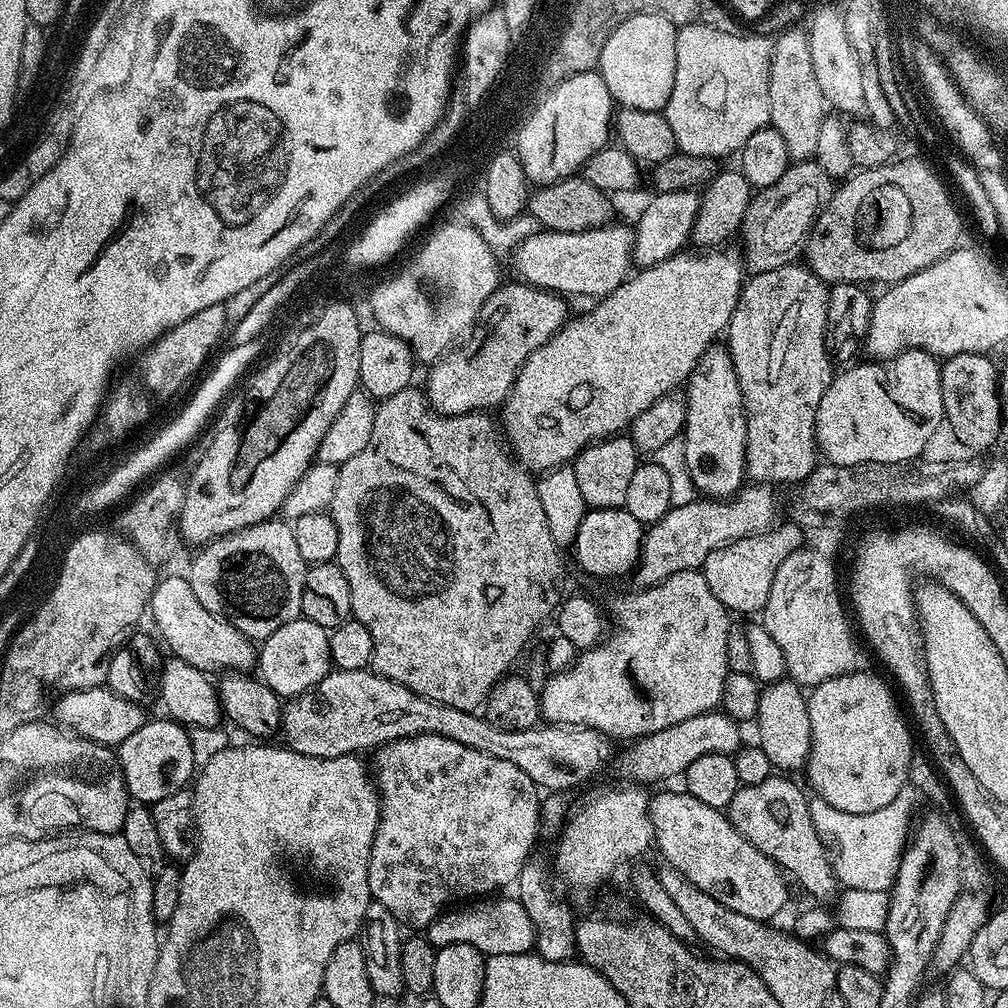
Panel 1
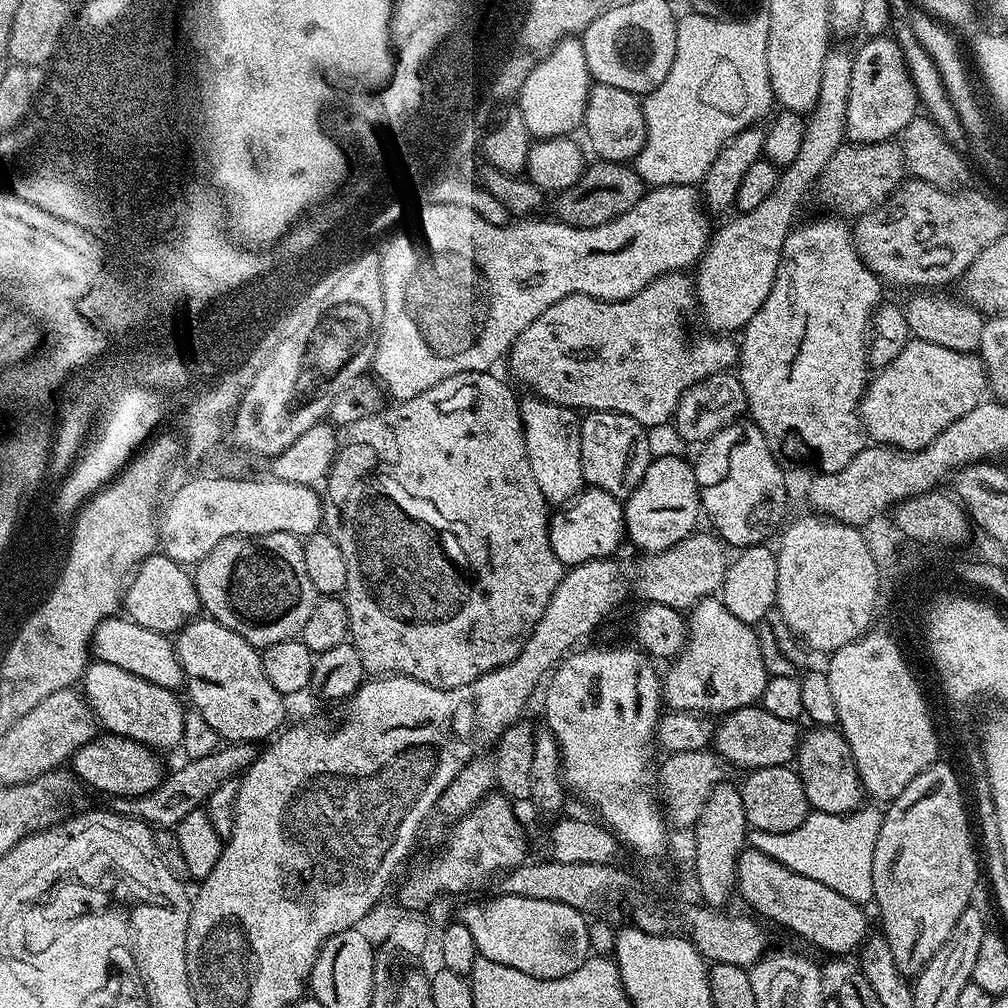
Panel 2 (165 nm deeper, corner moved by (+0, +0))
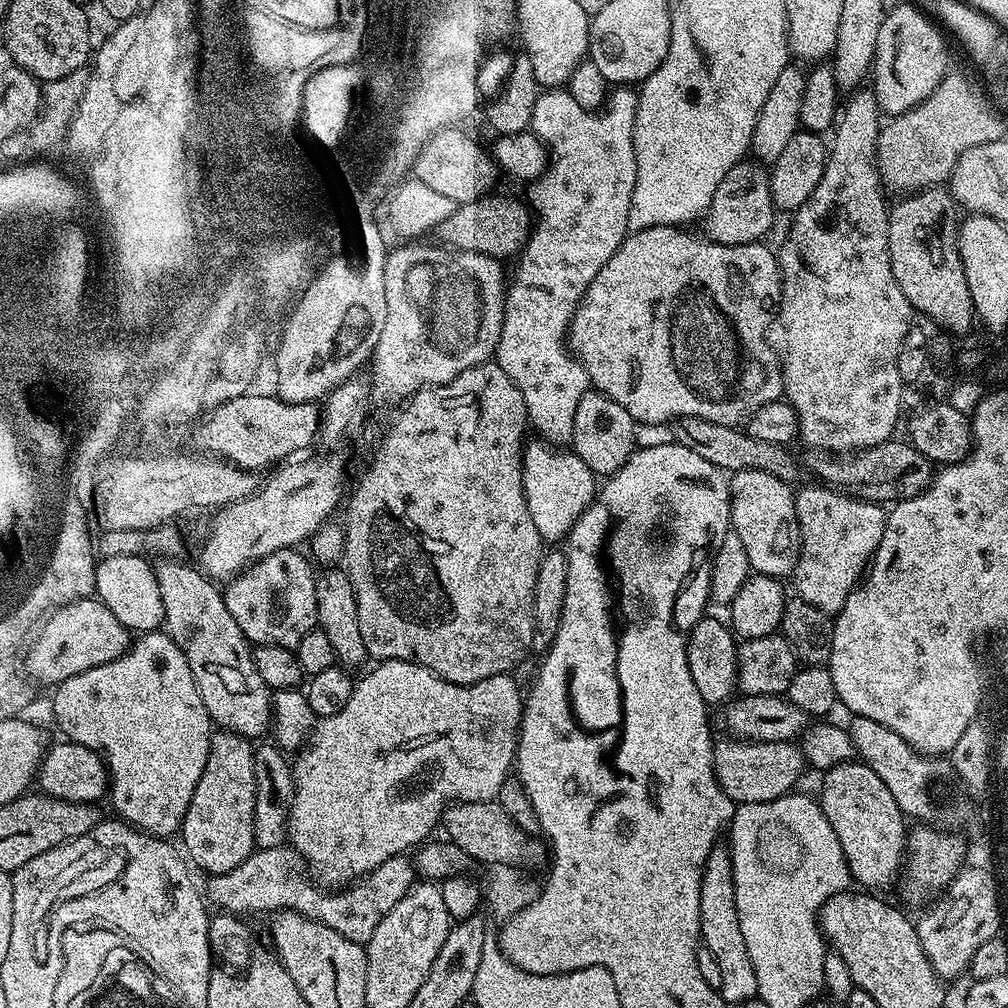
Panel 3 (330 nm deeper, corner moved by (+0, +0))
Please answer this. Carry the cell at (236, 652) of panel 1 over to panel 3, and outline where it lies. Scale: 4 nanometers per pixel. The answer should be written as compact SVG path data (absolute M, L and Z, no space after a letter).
M143 555L103 559L96 572L95 593L110 608L118 622L136 634L157 631L164 623L162 594L158 588L155 567Z

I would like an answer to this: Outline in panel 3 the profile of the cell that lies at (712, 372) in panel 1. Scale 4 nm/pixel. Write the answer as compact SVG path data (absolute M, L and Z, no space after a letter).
M742 470L731 473L728 489L732 494L730 528L742 542L742 550L746 550L749 569L761 576L791 577L801 549L793 485L762 470Z

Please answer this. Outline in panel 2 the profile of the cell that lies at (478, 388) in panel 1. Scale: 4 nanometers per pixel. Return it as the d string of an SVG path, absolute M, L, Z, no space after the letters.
M683 271L667 272L629 300L595 300L574 294L554 302L513 342L506 357L513 381L521 380L535 395L564 408L588 412L617 412L650 429L667 424L686 390L708 376L727 373L737 363L735 339L709 330L700 314L696 285Z

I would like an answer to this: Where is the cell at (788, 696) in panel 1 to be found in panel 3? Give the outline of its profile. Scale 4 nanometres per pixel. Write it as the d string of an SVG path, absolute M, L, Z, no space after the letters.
M863 762L839 764L827 769L823 776L818 803L826 814L826 822L834 826L838 842L842 842L842 854L848 859L852 880L860 883L857 885L864 890L880 890L876 888L888 888L891 884L893 887L903 869L908 842L908 832L904 828L906 817L898 802L894 802L894 794L886 790L886 782L882 782L882 778L878 778L878 774L874 774L874 770L870 770L870 766Z

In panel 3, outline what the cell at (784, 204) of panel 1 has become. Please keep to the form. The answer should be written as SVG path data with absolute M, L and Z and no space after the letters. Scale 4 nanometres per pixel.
M956 70L949 71L934 90L934 94L927 96L921 104L914 106L909 112L891 117L881 127L876 143L876 168L880 172L881 184L889 193L911 194L943 185L951 177L954 166L963 152L974 146L982 146L986 142L1005 139L1005 117L993 107L989 97L980 88L979 90L962 73Z

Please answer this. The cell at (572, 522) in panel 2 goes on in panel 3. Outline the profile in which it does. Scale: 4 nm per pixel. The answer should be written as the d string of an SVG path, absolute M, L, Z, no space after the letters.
M525 443L522 448L524 473L524 493L526 506L530 510L530 518L534 518L534 526L538 526L541 541L563 541L569 530L578 522L578 518L592 505L598 491L597 477L571 450L557 450L543 443Z

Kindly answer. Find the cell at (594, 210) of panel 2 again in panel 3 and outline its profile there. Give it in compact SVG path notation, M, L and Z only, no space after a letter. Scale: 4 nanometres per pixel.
M490 194L472 203L457 205L450 217L433 228L433 239L435 237L441 247L451 251L482 253L499 260L506 260L508 256L515 257L528 240L533 217L521 199L494 197Z

